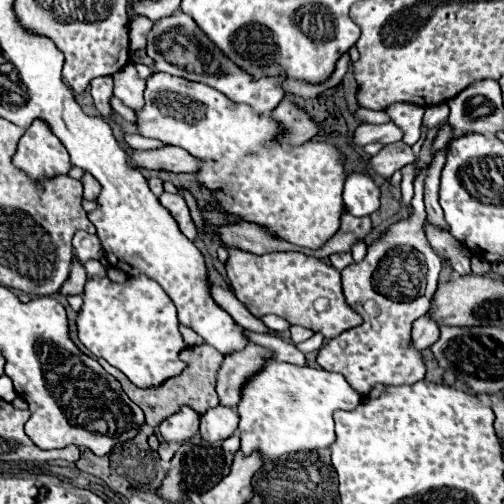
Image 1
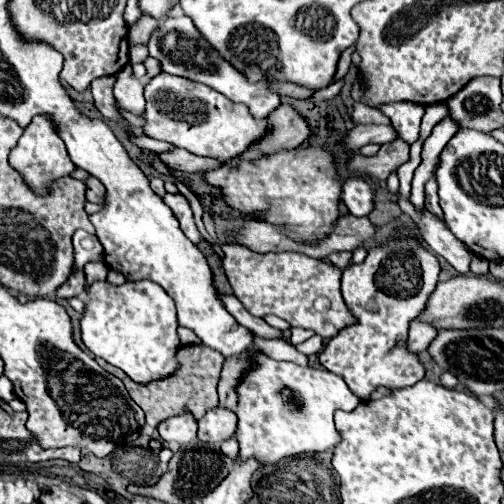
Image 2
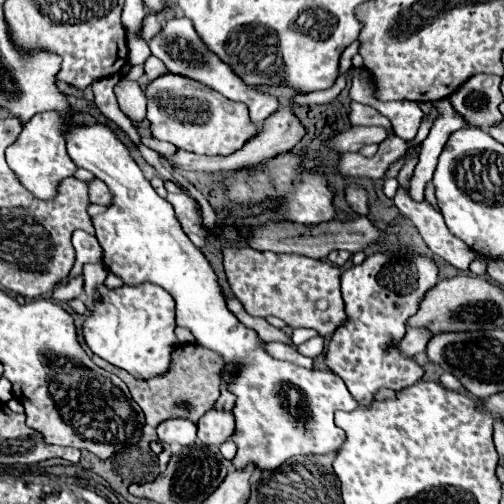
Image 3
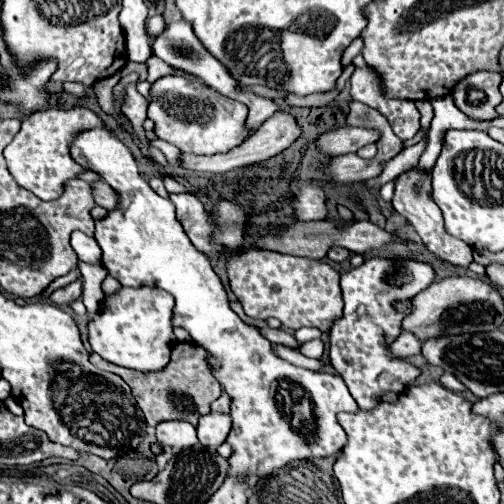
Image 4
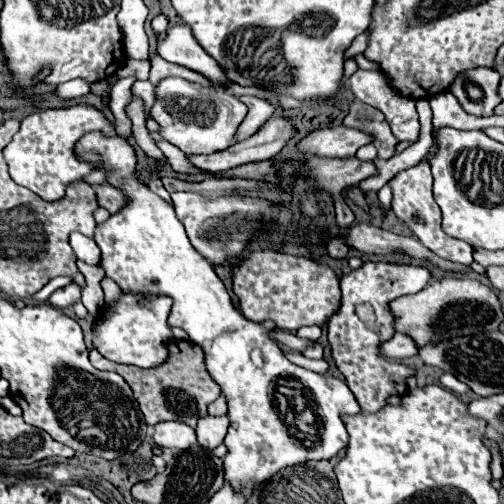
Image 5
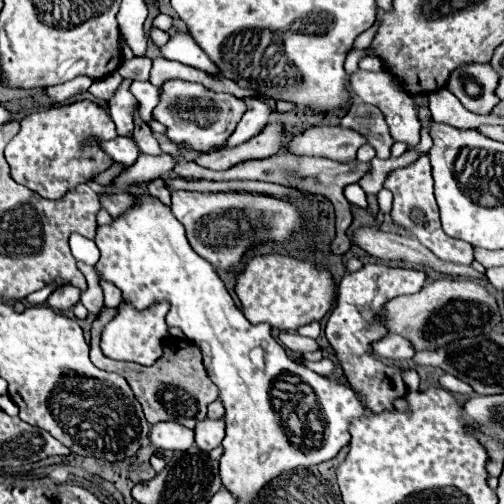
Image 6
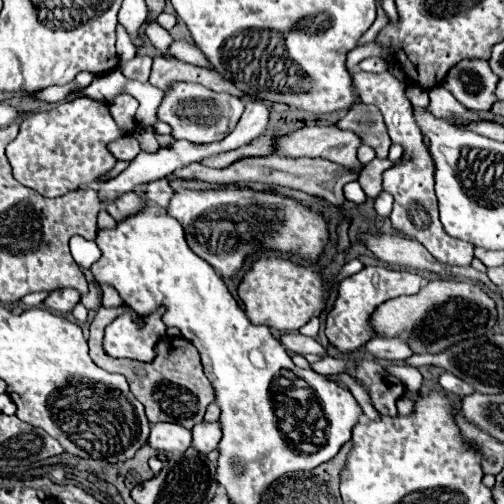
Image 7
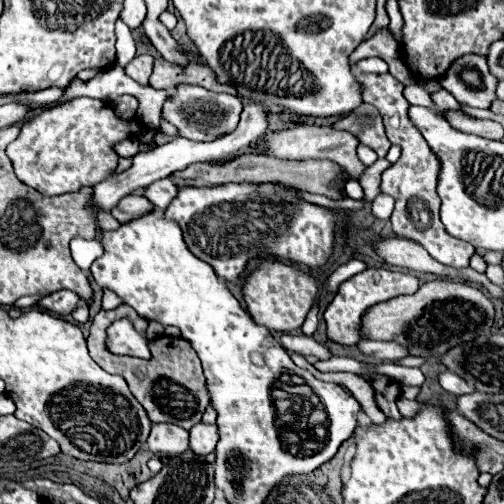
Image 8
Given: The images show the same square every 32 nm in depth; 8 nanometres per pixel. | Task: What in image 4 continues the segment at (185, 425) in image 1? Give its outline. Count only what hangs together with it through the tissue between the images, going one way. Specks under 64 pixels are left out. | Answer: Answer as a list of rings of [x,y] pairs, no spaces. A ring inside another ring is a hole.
[[[168,420],[156,426],[156,438],[162,446],[180,446],[188,448],[198,442],[196,428],[184,420]]]

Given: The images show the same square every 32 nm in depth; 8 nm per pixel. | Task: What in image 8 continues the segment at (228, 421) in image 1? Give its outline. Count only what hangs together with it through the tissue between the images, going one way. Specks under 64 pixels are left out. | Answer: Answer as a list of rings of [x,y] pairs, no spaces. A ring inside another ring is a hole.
[[[200,422],[190,430],[190,448],[200,456],[206,456],[206,454],[214,452],[218,440],[220,440],[220,434],[218,434],[216,424]]]

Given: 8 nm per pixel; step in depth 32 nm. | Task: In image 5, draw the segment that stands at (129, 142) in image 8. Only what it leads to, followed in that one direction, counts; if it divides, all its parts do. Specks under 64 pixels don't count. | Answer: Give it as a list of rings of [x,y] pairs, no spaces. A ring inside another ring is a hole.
[[[88,132],[76,142],[76,154],[96,170],[104,170],[108,182],[122,190],[126,198],[126,206],[122,210],[112,214],[106,222],[96,224],[94,240],[102,250],[100,266],[106,276],[116,280],[122,290],[170,296],[174,300],[168,320],[170,326],[186,330],[190,340],[204,348],[208,372],[228,398],[230,428],[224,440],[228,446],[224,478],[232,480],[236,488],[248,490],[272,478],[280,468],[336,456],[348,444],[348,432],[340,416],[360,412],[360,406],[344,380],[332,374],[316,374],[288,362],[280,346],[268,338],[268,330],[276,328],[274,322],[268,320],[256,324],[234,310],[222,280],[216,276],[212,264],[190,244],[172,204],[156,196],[146,182],[138,178],[134,148],[124,138]],[[280,376],[300,380],[300,384],[312,392],[312,400],[316,400],[320,440],[316,440],[312,448],[308,448],[308,444],[300,444],[300,440],[288,432],[288,424],[280,420],[280,412],[276,412],[276,404],[272,404],[272,392],[276,392],[276,380],[280,380]]]

